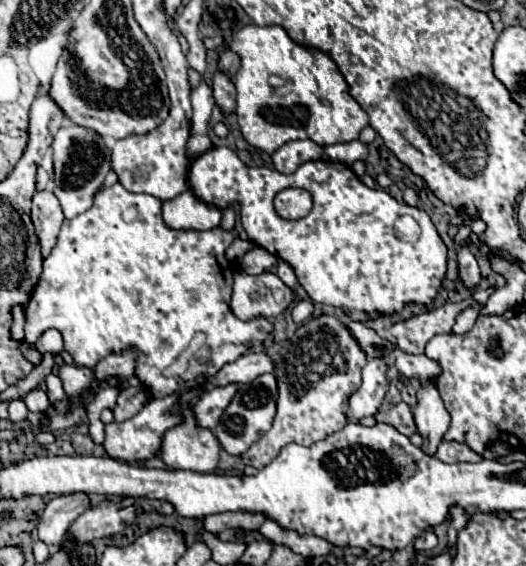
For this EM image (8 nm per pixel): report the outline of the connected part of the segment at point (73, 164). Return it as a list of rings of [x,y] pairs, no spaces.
[[[82,126],[60,128],[54,144],[54,194],[60,200],[64,218],[74,218],[92,206],[96,190],[102,186],[106,174],[110,172],[110,148],[106,142]]]

